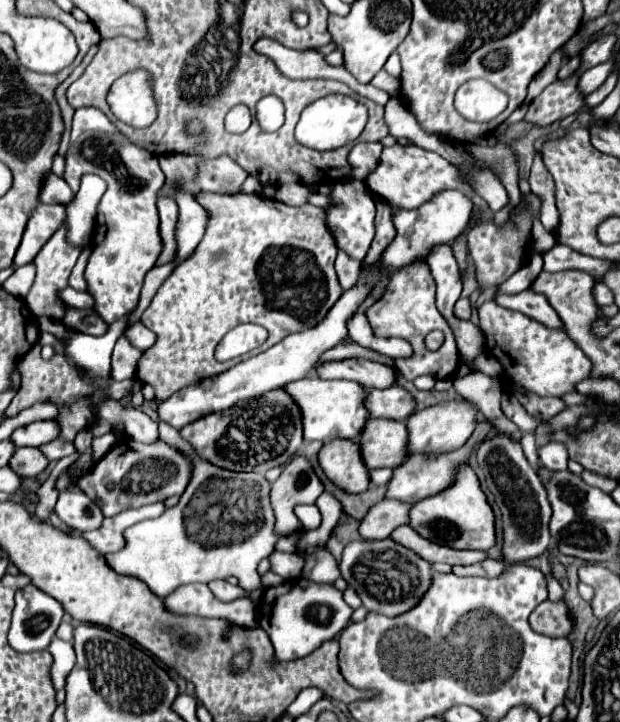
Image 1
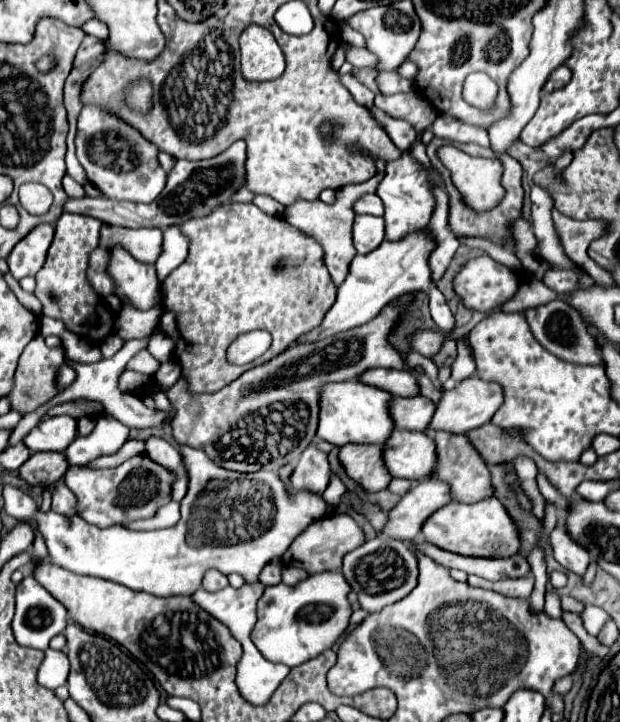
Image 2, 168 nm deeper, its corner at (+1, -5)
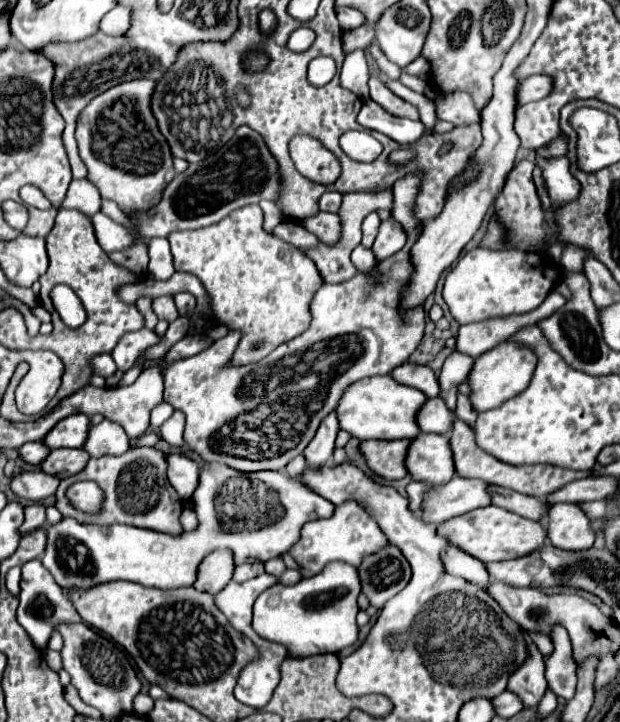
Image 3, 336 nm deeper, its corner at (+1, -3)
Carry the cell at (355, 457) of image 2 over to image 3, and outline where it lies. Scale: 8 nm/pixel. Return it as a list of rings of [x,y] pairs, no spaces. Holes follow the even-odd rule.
[[[409,439],[401,441],[361,441],[361,453],[367,461],[367,467],[383,477],[383,479],[403,479],[407,475],[405,469],[405,453]]]

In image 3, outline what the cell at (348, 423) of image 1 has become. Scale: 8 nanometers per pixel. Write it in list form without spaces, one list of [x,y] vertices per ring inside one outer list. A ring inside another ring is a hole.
[[[377,375],[367,377],[363,381],[355,381],[355,385],[349,385],[339,399],[339,405],[335,409],[339,417],[339,429],[347,431],[351,437],[357,437],[361,441],[365,439],[413,439],[419,433],[419,427],[415,423],[415,413],[425,403],[425,395],[413,387],[399,385],[391,379],[391,375]]]

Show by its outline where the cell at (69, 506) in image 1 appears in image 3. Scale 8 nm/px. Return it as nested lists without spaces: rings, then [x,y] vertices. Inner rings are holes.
[[[25,471],[11,479],[11,489],[17,497],[29,499],[29,501],[41,501],[49,495],[55,495],[55,489],[59,487],[59,479],[51,477],[43,471]]]

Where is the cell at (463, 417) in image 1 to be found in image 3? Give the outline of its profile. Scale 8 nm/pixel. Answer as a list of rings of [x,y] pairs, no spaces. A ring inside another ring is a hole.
[[[499,343],[495,349],[483,353],[479,359],[475,359],[473,369],[467,377],[467,383],[471,387],[469,401],[471,401],[473,409],[477,413],[495,409],[495,407],[503,405],[507,399],[511,399],[517,393],[521,393],[523,389],[527,389],[529,379],[533,377],[535,361],[537,361],[535,355],[517,343]]]

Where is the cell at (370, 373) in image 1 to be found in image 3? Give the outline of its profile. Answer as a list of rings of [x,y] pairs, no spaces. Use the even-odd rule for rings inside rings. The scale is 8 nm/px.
[[[403,363],[403,365],[395,367],[389,375],[391,375],[395,381],[399,381],[401,385],[419,389],[419,391],[425,393],[427,397],[437,397],[437,395],[439,395],[439,383],[437,383],[433,371],[431,371],[427,365]]]

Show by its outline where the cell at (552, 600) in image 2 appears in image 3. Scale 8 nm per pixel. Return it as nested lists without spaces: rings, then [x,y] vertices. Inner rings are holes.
[[[555,625],[551,629],[551,641],[555,645],[553,653],[545,657],[545,677],[549,683],[549,689],[561,697],[561,699],[571,699],[571,693],[575,693],[575,661],[571,657],[571,639],[563,625]]]

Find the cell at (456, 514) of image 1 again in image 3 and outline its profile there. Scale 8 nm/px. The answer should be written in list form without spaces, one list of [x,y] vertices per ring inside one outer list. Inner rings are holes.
[[[487,505],[473,509],[471,513],[453,517],[451,521],[445,521],[437,527],[437,533],[451,541],[451,545],[459,545],[459,549],[465,549],[465,553],[471,553],[471,557],[479,557],[479,561],[505,561],[505,559],[517,559],[533,549],[539,549],[545,543],[545,527],[539,521],[531,521],[525,517],[517,517],[517,513],[511,513],[507,509]]]

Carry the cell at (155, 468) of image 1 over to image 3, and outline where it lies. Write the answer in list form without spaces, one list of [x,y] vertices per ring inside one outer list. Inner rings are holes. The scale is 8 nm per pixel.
[[[143,447],[135,451],[127,451],[119,457],[99,457],[89,459],[85,469],[77,475],[61,479],[57,489],[57,503],[55,507],[61,511],[63,517],[73,517],[77,521],[91,521],[95,525],[113,525],[125,523],[135,527],[147,527],[163,533],[181,533],[179,513],[181,513],[181,499],[177,497],[175,489],[167,481],[167,465],[165,453],[155,447]],[[79,481],[95,481],[103,489],[103,509],[99,513],[83,513],[67,501],[67,489]]]

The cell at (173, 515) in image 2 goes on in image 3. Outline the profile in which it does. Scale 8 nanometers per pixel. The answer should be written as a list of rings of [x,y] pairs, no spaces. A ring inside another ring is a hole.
[[[183,505],[181,509],[181,517],[179,517],[179,523],[183,525],[185,531],[191,531],[197,527],[197,517],[195,517],[195,511],[189,507],[189,505]]]

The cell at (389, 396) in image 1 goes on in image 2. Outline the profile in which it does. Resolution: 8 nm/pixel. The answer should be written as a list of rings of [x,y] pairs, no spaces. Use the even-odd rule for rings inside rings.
[[[423,395],[395,397],[391,403],[391,413],[397,429],[427,431],[435,413],[435,403]]]

